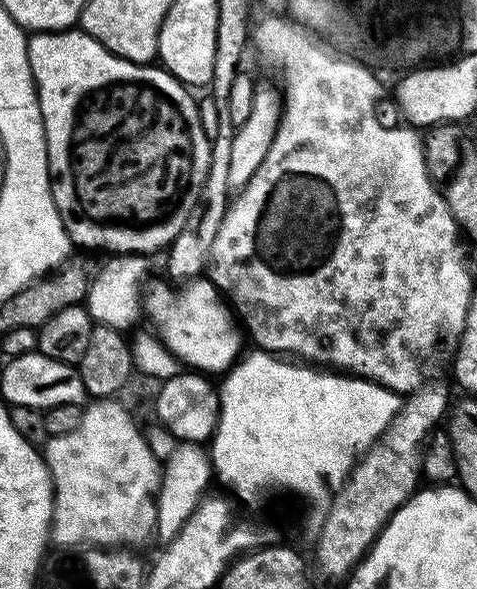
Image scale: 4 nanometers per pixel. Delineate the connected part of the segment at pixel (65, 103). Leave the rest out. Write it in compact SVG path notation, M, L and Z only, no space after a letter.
M62 30L60 32L36 32L27 41L27 57L29 58L29 66L31 67L31 77L35 80L35 92L39 95L39 109L41 110L41 118L43 119L43 136L47 139L47 170L51 173L51 193L55 199L55 205L64 217L71 218L76 216L77 219L83 220L86 216L92 216L95 220L107 220L103 222L143 222L148 216L149 219L155 220L159 216L159 212L155 208L167 208L179 195L183 192L183 187L191 180L191 155L195 152L195 132L200 131L199 126L199 106L196 97L191 97L190 91L185 90L184 85L180 84L166 68L162 66L152 66L151 64L134 64L132 60L126 60L120 56L114 56L108 48L101 46L101 42L93 39L88 32L82 30Z

